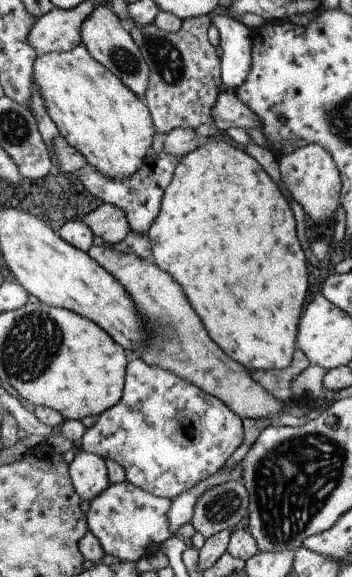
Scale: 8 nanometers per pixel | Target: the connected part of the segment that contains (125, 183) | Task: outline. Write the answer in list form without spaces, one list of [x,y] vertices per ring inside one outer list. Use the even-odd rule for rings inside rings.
[[[150,149],[146,152],[142,165],[130,177],[108,179],[92,167],[90,168],[90,172],[80,174],[77,178],[91,196],[98,198],[102,203],[108,203],[122,210],[132,232],[138,232],[138,234],[146,236],[150,224],[154,222],[158,214],[164,188],[170,183],[174,168],[178,164],[178,158],[164,153],[163,150],[159,154],[156,154]]]

